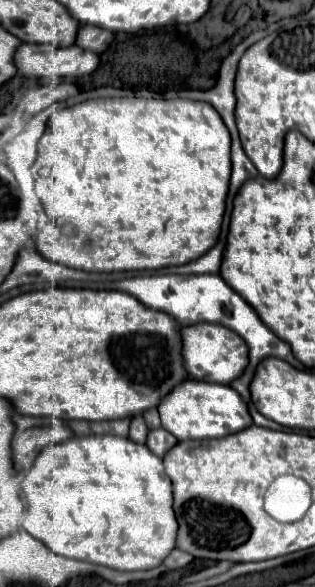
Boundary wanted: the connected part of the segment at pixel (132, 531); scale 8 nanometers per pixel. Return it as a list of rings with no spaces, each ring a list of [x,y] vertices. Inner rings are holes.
[[[113,434],[73,436],[65,442],[51,444],[35,458],[31,470],[21,482],[25,502],[23,528],[41,540],[55,554],[103,564],[115,570],[149,570],[175,548],[177,520],[173,512],[171,480],[163,472],[163,460],[145,444]]]

